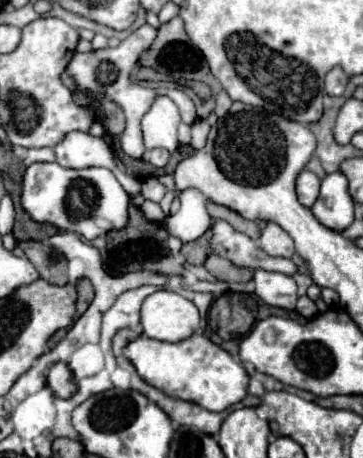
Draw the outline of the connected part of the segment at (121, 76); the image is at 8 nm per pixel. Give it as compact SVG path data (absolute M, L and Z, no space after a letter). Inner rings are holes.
M142 25L140 29L136 29L128 39L124 39L118 47L106 47L106 49L98 49L98 51L88 51L88 53L76 53L74 59L70 61L68 65L68 73L76 79L78 87L80 89L86 89L86 91L92 91L92 93L100 93L100 95L106 95L110 97L112 101L116 101L124 113L126 113L126 129L122 133L122 149L128 157L132 159L142 159L144 155L144 141L142 141L142 129L140 129L140 121L144 117L144 113L150 109L150 105L154 103L154 99L158 95L166 95L170 97L178 109L180 109L180 115L182 115L182 121L186 125L192 125L198 117L196 117L196 109L194 109L194 103L192 99L182 91L182 89L166 89L166 87L158 87L158 89L150 89L150 87L142 87L140 83L132 81L132 73L134 73L134 67L138 63L138 59L142 57L144 51L150 49L150 45L154 43L158 31L150 25Z

